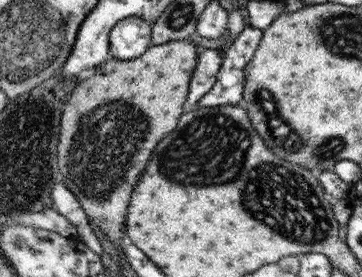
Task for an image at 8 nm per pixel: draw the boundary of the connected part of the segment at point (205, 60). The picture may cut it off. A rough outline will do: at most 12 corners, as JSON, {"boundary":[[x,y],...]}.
{"boundary":[[222,50],[200,54],[189,82],[188,104],[194,108],[217,81]]}

